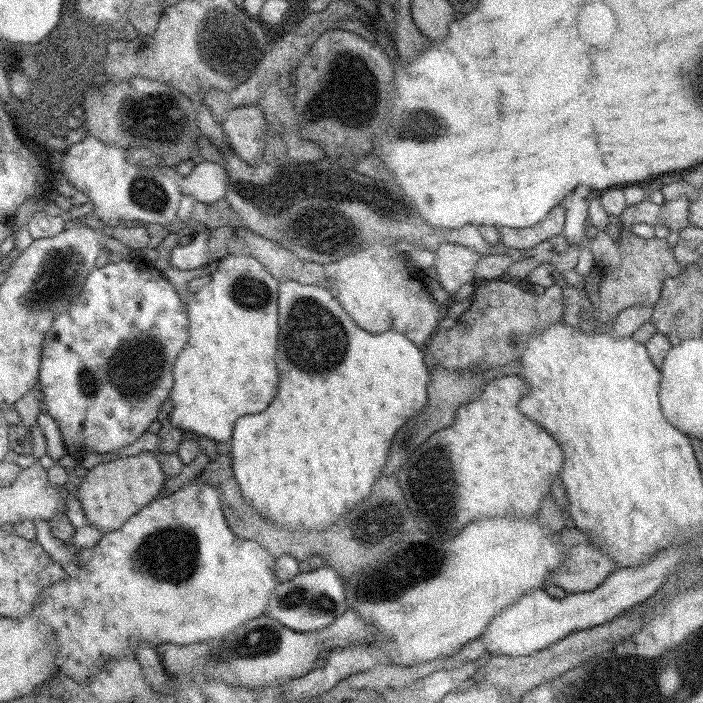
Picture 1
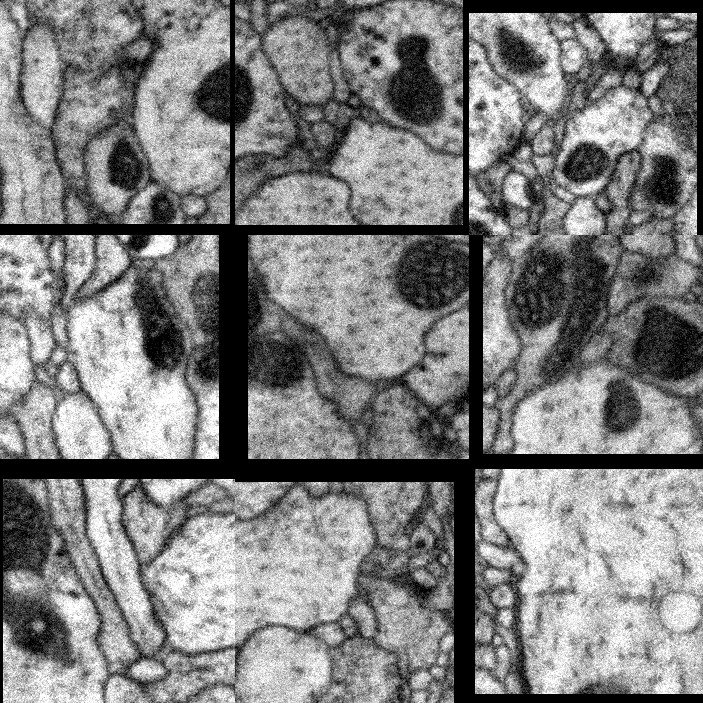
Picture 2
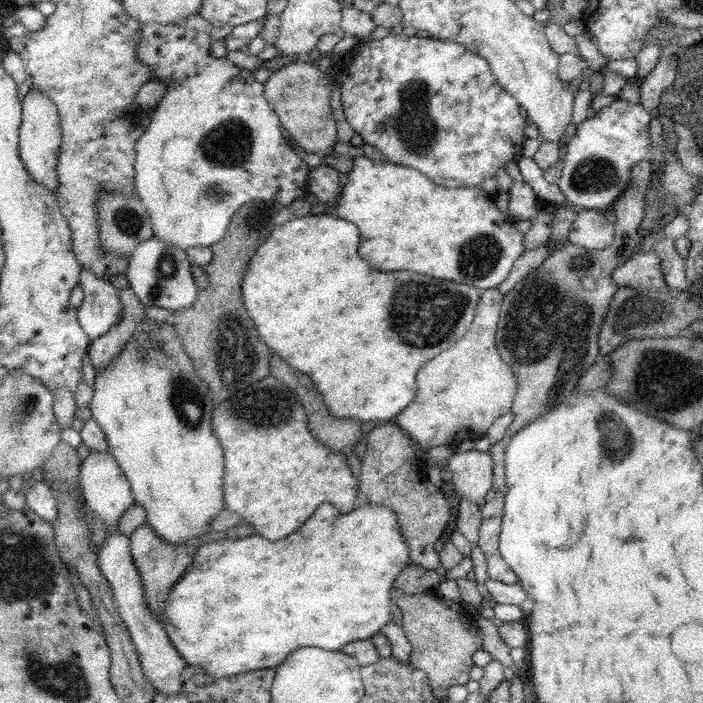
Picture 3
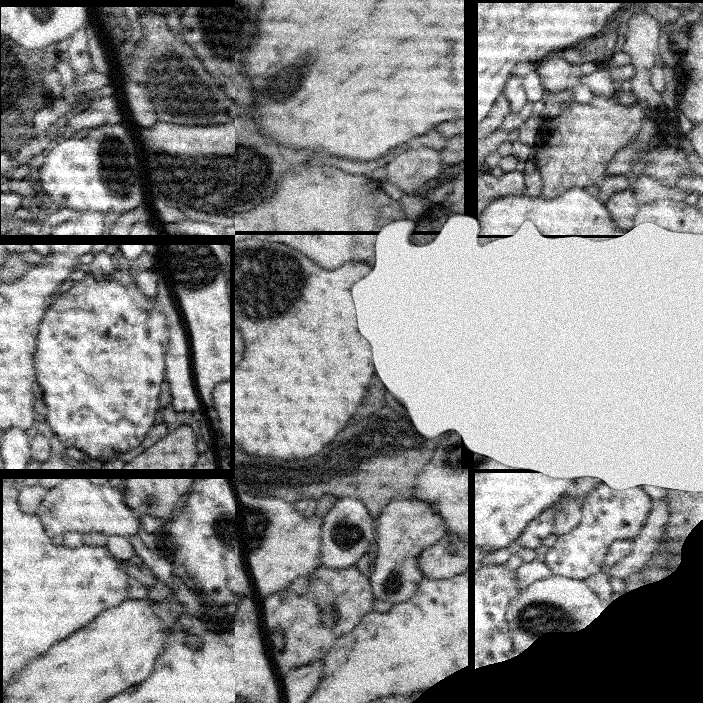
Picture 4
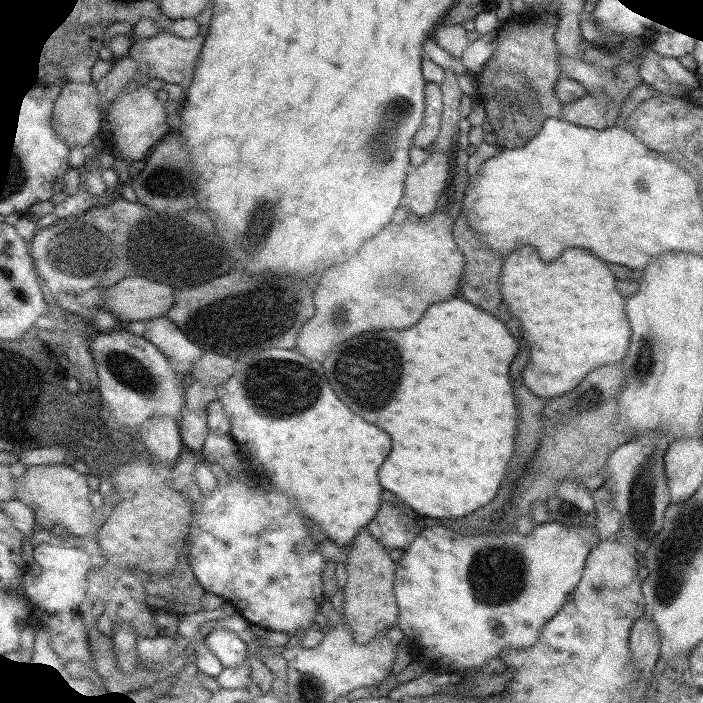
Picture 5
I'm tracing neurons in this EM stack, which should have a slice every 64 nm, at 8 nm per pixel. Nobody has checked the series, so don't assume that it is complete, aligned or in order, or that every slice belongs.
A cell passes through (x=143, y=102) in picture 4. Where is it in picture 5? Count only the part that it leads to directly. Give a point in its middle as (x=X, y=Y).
(x=140, y=299)

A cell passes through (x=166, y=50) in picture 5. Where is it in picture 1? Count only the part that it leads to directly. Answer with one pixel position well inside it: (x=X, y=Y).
(x=433, y=14)

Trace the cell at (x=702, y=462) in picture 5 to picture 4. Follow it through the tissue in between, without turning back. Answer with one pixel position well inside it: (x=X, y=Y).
(x=448, y=557)

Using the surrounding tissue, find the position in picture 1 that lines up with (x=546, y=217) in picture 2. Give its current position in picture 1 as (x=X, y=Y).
(x=208, y=221)

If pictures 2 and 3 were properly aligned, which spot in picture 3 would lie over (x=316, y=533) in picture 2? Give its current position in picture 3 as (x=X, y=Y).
(x=342, y=553)

